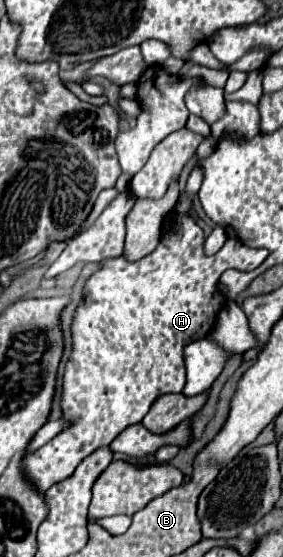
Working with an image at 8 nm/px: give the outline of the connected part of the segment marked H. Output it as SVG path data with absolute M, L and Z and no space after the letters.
M172 212L170 234L162 234L160 244L148 256L130 262L124 254L102 260L100 270L96 270L84 284L84 298L80 300L74 320L72 320L72 352L62 376L62 418L70 424L54 436L46 446L38 448L34 454L22 458L22 472L34 488L44 494L52 484L64 480L74 472L86 454L94 448L108 446L126 426L142 422L150 404L158 394L182 392L186 384L186 370L182 350L186 344L206 338L214 328L216 314L224 304L218 296L216 284L224 270L254 270L266 256L266 248L250 248L238 239L228 238L224 246L214 254L206 256L202 250L204 232L188 214Z

